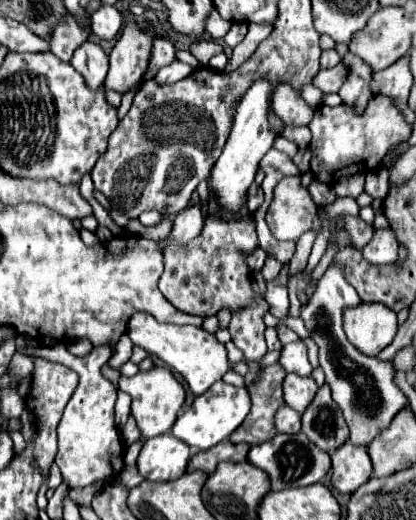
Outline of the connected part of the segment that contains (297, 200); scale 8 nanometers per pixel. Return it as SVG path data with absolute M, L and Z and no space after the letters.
M286 177L274 189L274 199L266 213L266 223L276 239L298 241L306 231L322 231L320 207L298 179Z

